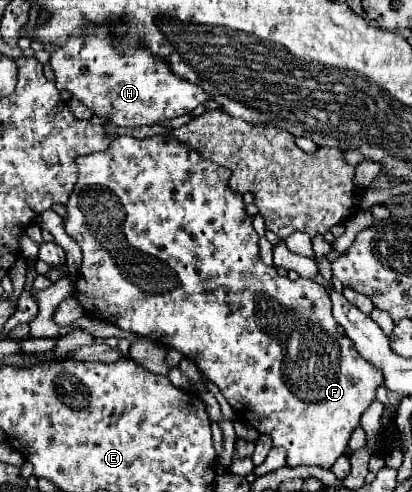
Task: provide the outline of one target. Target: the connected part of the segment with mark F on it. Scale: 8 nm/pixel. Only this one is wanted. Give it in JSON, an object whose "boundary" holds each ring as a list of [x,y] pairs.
{"boundary":[[[154,135],[148,139],[118,137],[110,143],[106,151],[80,155],[76,159],[76,169],[78,169],[78,179],[66,203],[68,217],[64,229],[82,249],[82,267],[80,267],[80,279],[76,281],[74,297],[84,307],[86,315],[108,321],[140,337],[148,337],[192,359],[202,371],[202,375],[220,389],[220,393],[232,405],[236,417],[244,417],[240,421],[252,425],[258,433],[270,435],[274,447],[286,449],[288,467],[316,465],[322,469],[330,469],[336,463],[336,459],[346,451],[350,435],[358,427],[362,413],[374,401],[376,389],[384,385],[384,379],[382,373],[372,363],[368,363],[358,355],[354,343],[350,343],[346,335],[338,333],[338,325],[330,311],[332,303],[324,285],[318,285],[316,281],[310,279],[290,281],[288,277],[278,275],[276,267],[268,267],[262,263],[258,255],[258,233],[252,227],[252,217],[244,209],[246,205],[242,203],[242,195],[238,195],[228,187],[230,169],[202,159],[198,151],[192,151],[174,139],[166,139],[164,135]]]}

